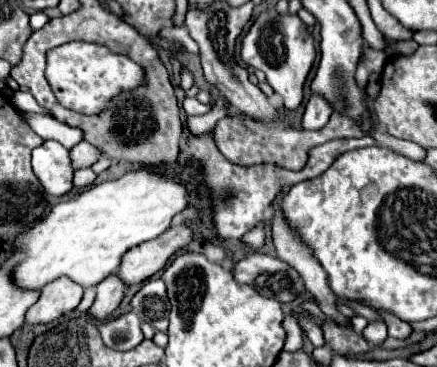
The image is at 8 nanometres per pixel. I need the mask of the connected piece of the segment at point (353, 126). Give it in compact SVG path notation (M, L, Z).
M332 113L328 125L320 131L304 131L304 129L276 129L274 125L262 125L260 121L252 121L242 115L242 121L238 117L224 117L216 125L216 145L222 151L222 155L228 161L234 161L238 165L254 165L254 163L272 163L278 167L286 167L292 171L304 169L308 163L308 153L312 147L318 147L326 141L338 139L338 137L364 137L366 131L362 129L360 121L352 121L352 117L344 117L344 113Z

